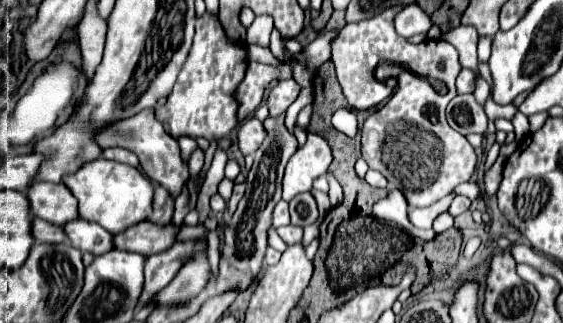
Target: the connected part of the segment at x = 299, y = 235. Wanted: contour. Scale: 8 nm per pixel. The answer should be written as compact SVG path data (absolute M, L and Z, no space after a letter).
M295 225L279 227L279 229L277 229L277 233L279 233L279 237L281 237L287 245L301 243L301 239L303 239L303 229L301 229L301 227L295 227Z

